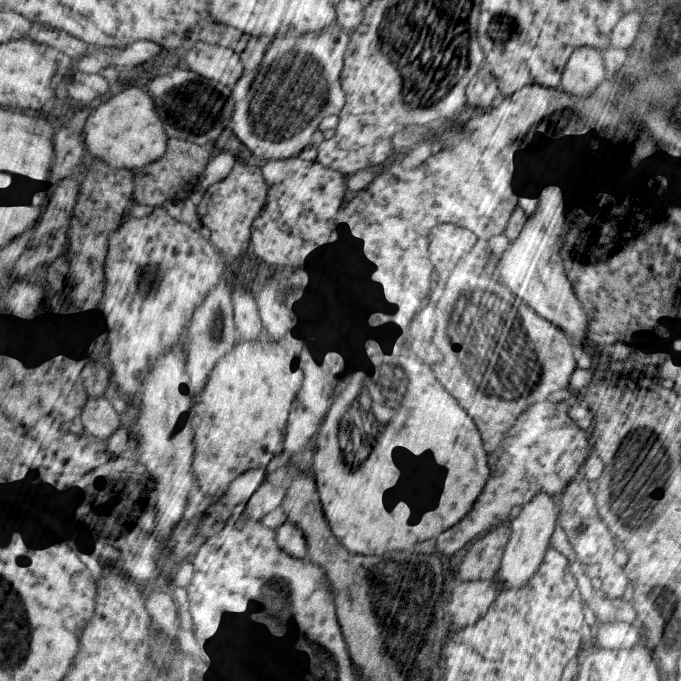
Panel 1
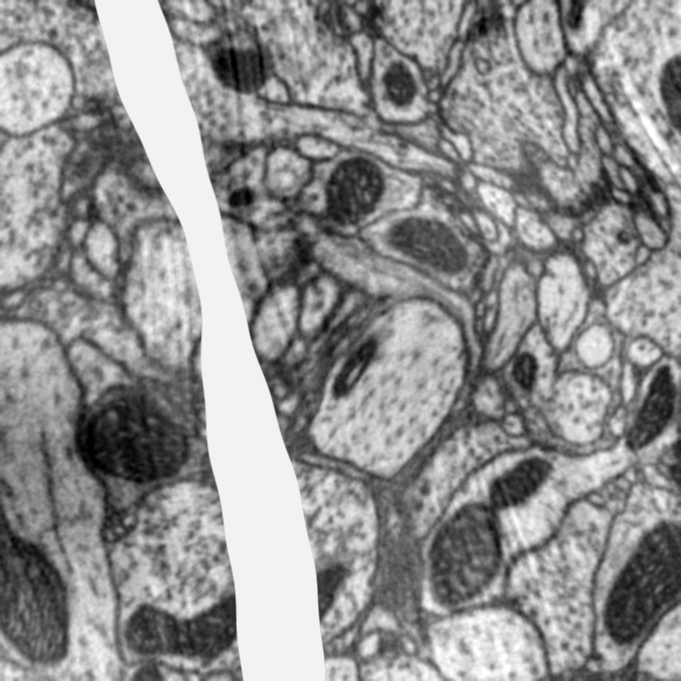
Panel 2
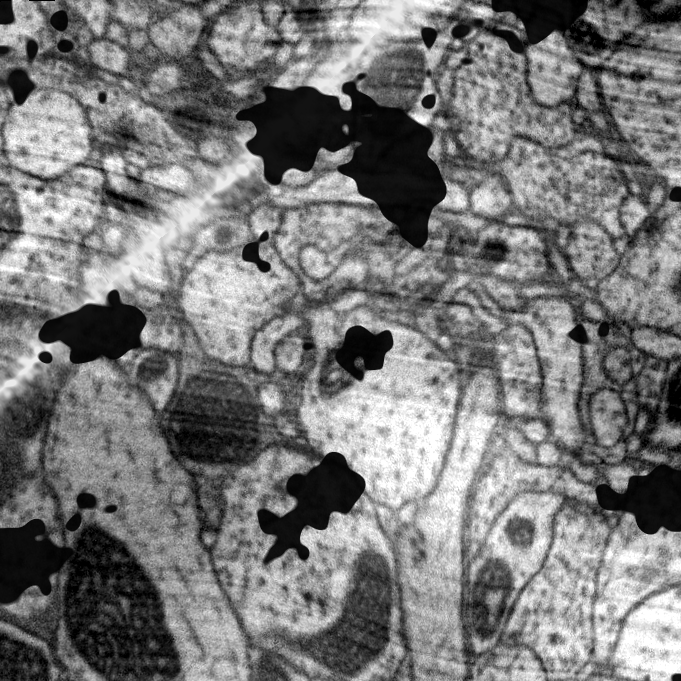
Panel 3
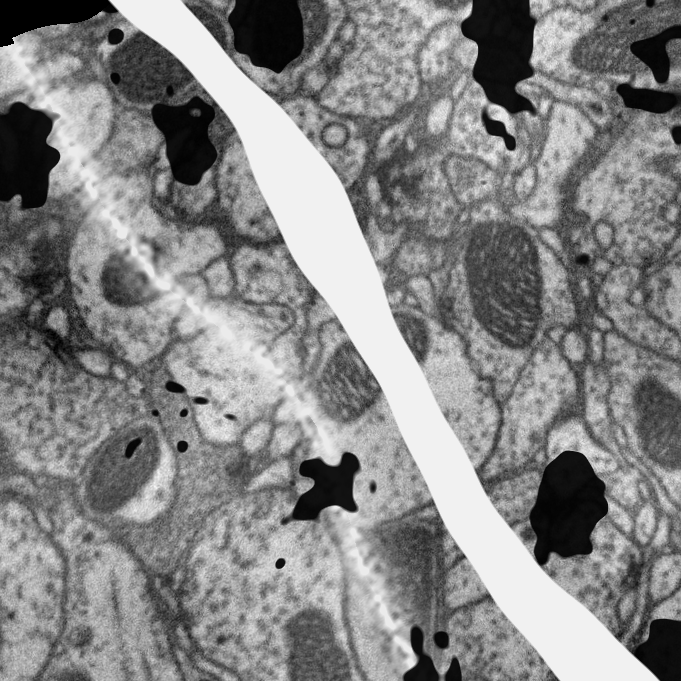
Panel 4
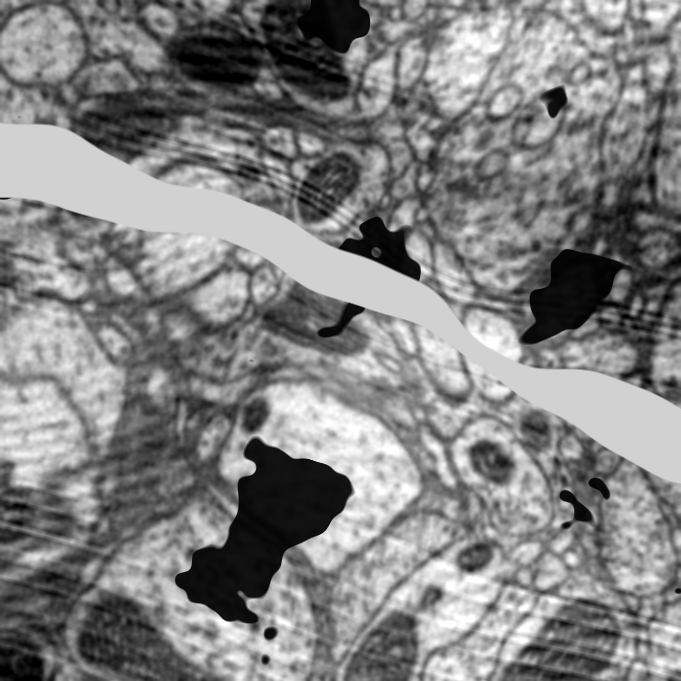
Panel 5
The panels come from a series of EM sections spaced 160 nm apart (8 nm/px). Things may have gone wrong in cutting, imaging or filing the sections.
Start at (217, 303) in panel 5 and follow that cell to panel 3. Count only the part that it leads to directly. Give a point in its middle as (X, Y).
(264, 353)

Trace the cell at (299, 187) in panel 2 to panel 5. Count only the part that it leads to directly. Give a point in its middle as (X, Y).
(281, 140)

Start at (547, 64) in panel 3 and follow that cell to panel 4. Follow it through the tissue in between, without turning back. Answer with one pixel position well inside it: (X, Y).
(569, 134)

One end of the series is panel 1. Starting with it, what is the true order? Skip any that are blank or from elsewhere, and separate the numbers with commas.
1, 4, 3, 2, 5

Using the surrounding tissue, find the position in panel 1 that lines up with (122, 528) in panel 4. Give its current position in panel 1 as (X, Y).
(120, 544)

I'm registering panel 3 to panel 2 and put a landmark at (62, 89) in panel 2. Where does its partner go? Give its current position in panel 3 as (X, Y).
(72, 141)

